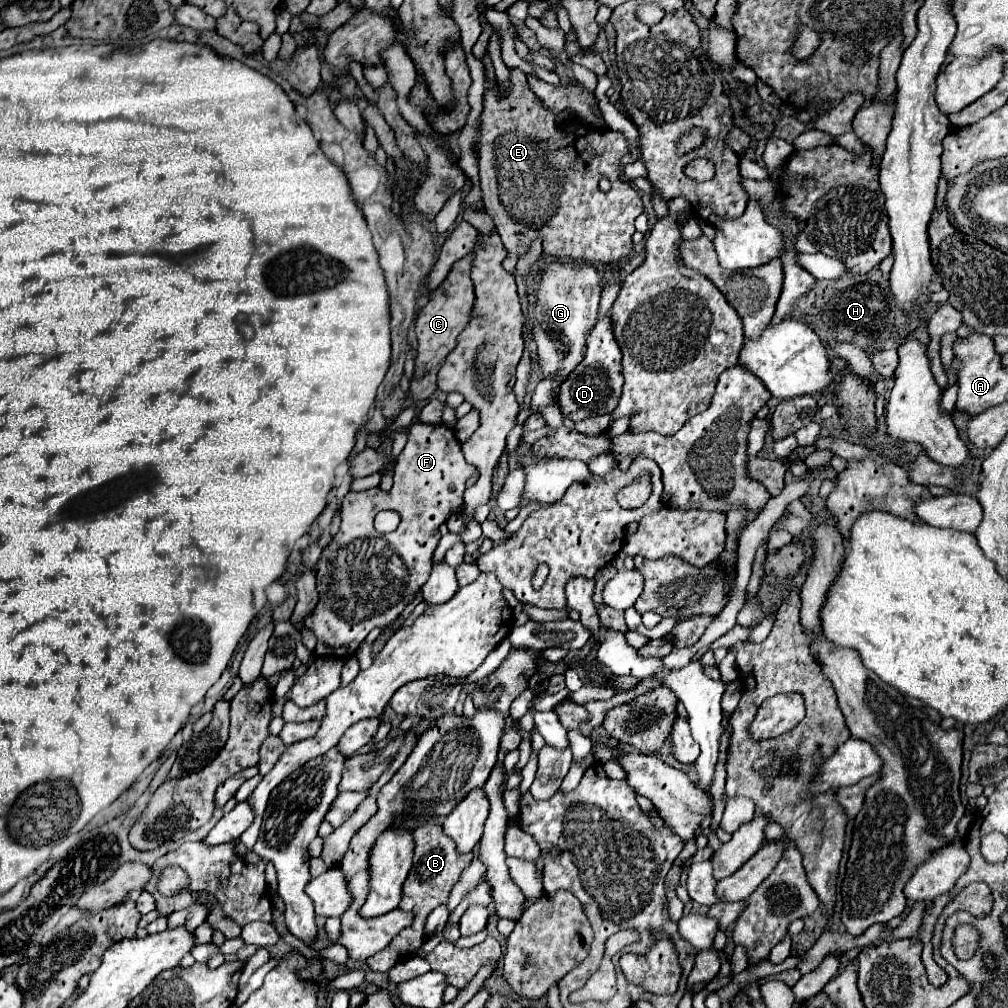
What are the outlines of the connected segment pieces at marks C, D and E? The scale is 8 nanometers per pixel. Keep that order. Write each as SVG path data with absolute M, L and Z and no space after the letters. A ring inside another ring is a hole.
M474 249L462 259L456 261L454 267L450 269L446 281L442 285L438 285L426 307L420 309L416 325L414 325L414 333L418 337L418 355L416 355L416 367L414 367L414 379L410 381L410 395L414 401L422 401L428 399L434 391L436 391L436 375L438 369L442 367L446 355L456 347L456 339L460 335L460 331L472 321L474 317L474 283L470 279L470 271L472 271L472 261L474 261Z
M606 315L588 335L586 341L586 353L584 359L576 365L576 369L566 377L566 383L560 385L556 407L562 415L566 415L570 421L578 423L584 419L590 419L594 415L604 415L614 411L618 405L618 399L622 395L624 377L622 377L622 355L620 347L612 337L610 331L610 315Z
M510 69L510 85L500 87L492 79L492 87L484 91L484 109L480 113L478 143L474 147L480 169L480 189L484 207L492 215L508 257L522 259L532 241L542 239L542 251L560 261L582 261L590 265L612 265L632 253L634 219L644 211L638 191L620 181L620 157L628 153L626 139L610 131L590 125L574 129L576 121L558 121L558 111L548 109L528 87L522 71ZM608 177L612 183L610 193L598 189L598 181Z

